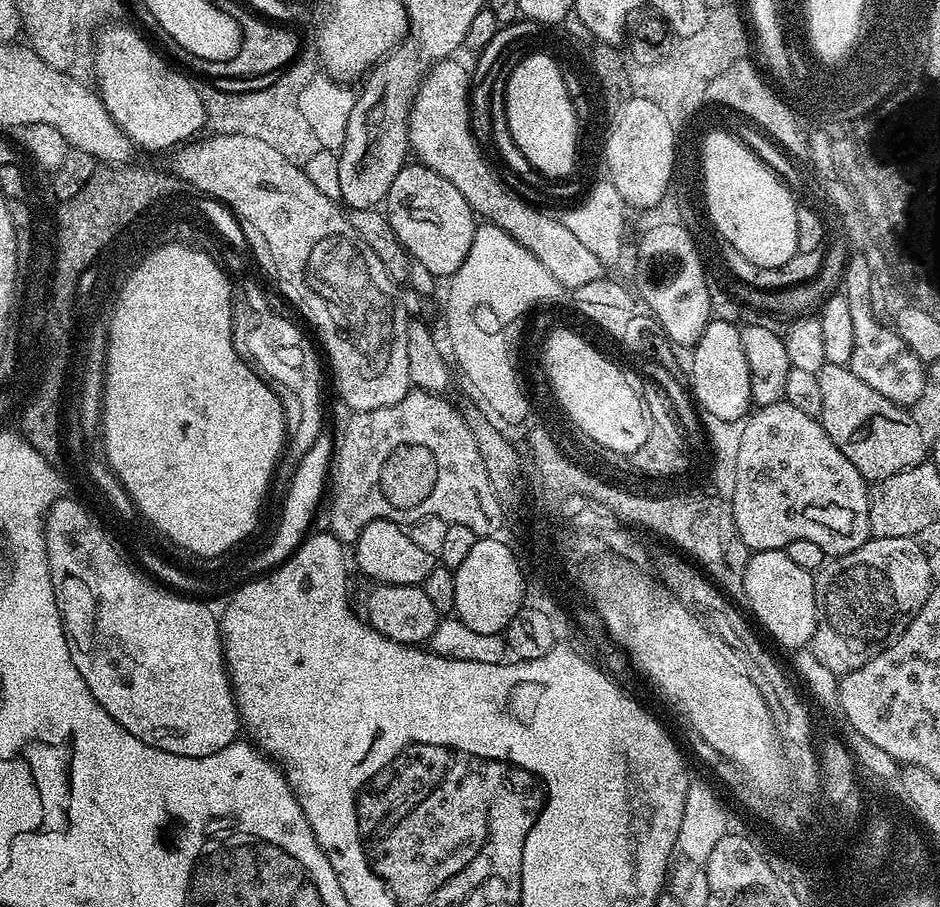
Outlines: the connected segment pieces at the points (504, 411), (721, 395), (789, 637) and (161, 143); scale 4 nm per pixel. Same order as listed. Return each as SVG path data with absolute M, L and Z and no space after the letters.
M484 222L470 242L470 254L458 266L448 284L448 336L452 339L455 367L472 383L479 399L498 410L503 419L516 424L530 414L527 396L520 395L517 376L511 371L510 340L516 334L518 318L532 301L551 302L562 295L560 283L508 232Z
M709 319L692 352L692 384L690 396L703 401L717 418L740 422L753 407L750 394L750 366L746 366L746 354L742 350L740 328L730 322Z
M775 548L749 555L744 575L744 600L760 619L761 626L782 647L799 650L811 645L816 632L816 581L813 573L790 562L787 551Z
M116 24L99 33L94 40L96 53L92 56L92 68L96 71L95 91L104 104L104 109L114 118L118 127L128 135L137 149L145 148L148 152L169 150L191 141L201 127L205 127L204 100L201 89L195 88L180 72L175 72L138 33L132 28L123 28Z

